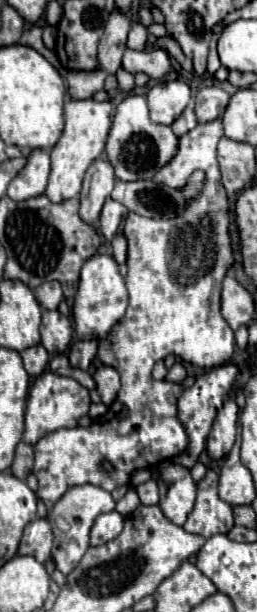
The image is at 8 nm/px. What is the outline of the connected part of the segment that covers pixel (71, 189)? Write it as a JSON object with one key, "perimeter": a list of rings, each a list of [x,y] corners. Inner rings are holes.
{"perimeter":[[[67,100],[65,102],[65,130],[51,152],[53,168],[51,168],[49,186],[45,192],[49,200],[61,202],[61,200],[79,196],[87,168],[103,154],[105,140],[111,128],[111,110],[113,110],[111,102],[95,102],[95,100]]]}

